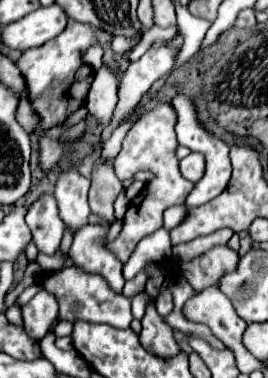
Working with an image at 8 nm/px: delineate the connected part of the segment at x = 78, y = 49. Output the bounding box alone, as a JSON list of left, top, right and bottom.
[16,19,98,171]

